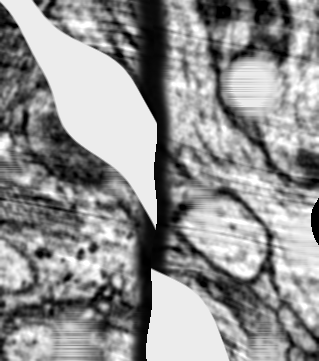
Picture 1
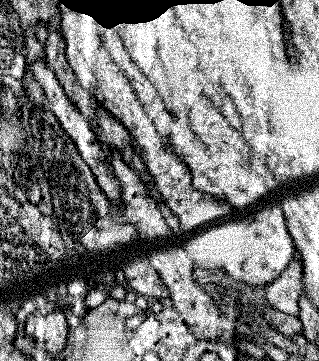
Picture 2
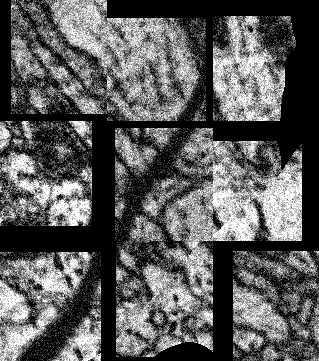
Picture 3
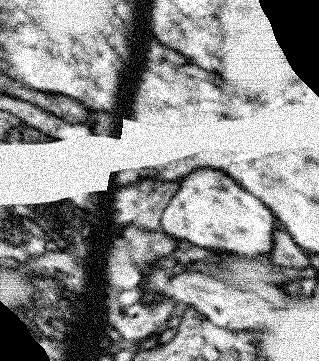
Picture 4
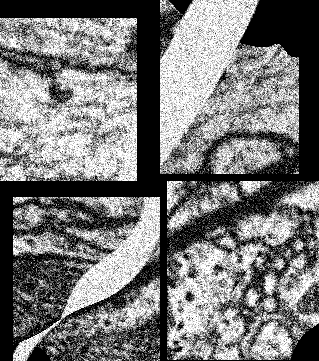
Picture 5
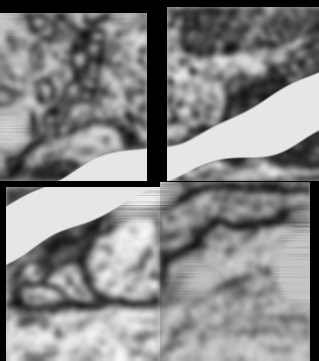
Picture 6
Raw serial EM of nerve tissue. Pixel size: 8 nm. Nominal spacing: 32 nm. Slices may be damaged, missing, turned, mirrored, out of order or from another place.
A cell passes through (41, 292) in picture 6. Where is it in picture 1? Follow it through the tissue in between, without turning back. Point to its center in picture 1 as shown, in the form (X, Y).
(290, 323)

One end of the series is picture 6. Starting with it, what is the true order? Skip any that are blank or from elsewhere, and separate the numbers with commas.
6, 2, 5, 4, 3, 1

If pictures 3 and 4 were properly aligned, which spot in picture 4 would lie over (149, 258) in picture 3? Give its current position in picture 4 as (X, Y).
(173, 277)

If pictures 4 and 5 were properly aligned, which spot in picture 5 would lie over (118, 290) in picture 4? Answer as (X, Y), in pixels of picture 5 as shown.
(217, 241)

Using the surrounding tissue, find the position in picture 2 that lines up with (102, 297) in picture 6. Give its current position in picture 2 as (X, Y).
(291, 249)

